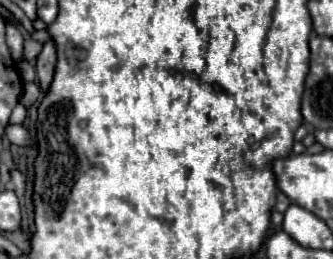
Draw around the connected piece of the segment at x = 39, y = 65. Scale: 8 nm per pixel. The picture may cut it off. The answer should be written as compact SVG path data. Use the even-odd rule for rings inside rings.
M48 39L42 45L42 51L36 59L36 75L38 75L38 83L42 91L48 91L54 77L54 67L56 67L56 47L54 47L54 41Z

